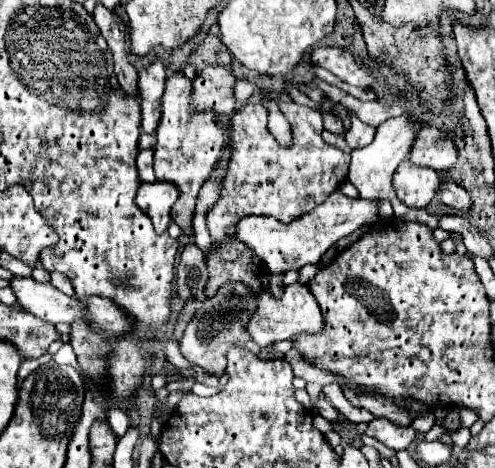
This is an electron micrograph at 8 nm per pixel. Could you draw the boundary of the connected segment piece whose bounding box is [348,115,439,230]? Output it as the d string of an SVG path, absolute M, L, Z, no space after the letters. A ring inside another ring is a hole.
M408 115L386 119L378 127L376 139L368 147L352 151L352 163L350 163L350 171L348 171L348 181L354 187L358 187L358 197L360 199L390 199L396 218L403 221L420 222L434 230L439 227L437 216L428 213L425 209L402 205L402 202L396 197L394 189L392 189L392 175L394 175L396 167L408 157L408 153L412 149L414 135L416 135L414 127L416 127L416 123Z

